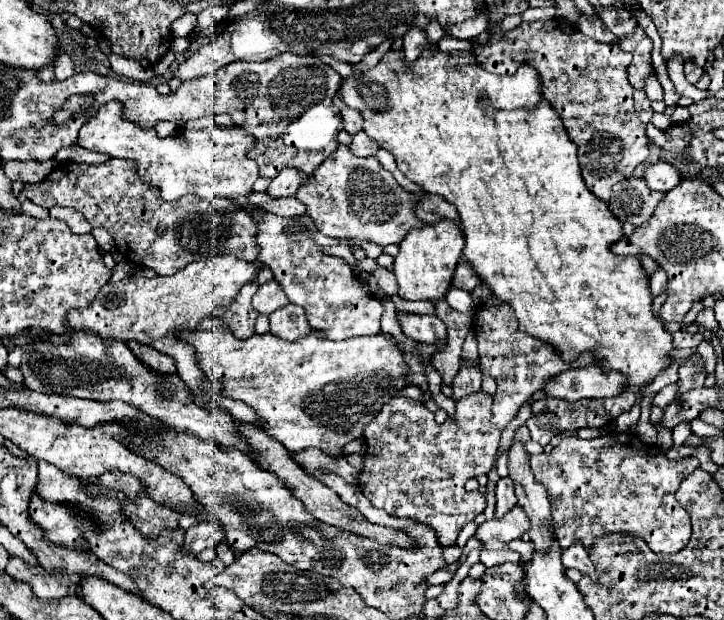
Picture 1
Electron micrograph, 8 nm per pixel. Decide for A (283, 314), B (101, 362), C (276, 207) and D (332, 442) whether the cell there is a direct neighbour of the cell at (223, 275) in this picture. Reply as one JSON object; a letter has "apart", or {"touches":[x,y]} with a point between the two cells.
{"A":"apart","B":{"touches":[86,332]},"C":"apart","D":{"touches":[203,380]}}

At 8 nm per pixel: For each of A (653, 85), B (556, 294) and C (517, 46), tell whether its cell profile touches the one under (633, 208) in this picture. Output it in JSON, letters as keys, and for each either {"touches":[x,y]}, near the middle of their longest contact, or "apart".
{"A":"apart","B":{"touches":[613,213]},"C":{"touches":[616,184]}}

